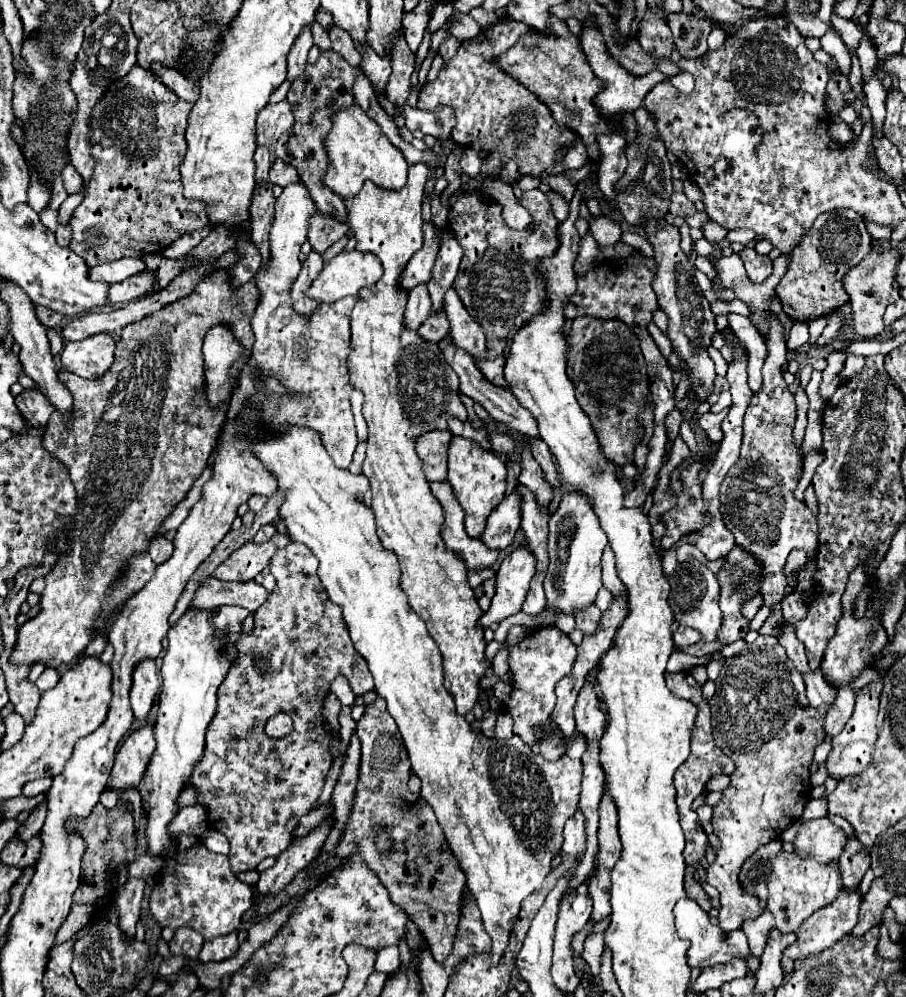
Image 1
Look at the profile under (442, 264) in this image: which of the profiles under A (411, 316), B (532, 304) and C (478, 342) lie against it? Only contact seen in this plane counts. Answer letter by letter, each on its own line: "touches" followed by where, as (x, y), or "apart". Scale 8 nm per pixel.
A: touches (429, 295)
B: touches (462, 253)
C: touches (444, 295)

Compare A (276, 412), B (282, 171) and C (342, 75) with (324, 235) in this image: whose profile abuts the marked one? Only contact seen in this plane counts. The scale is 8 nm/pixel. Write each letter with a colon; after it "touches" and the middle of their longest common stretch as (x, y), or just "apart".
A: touches (309, 223)
B: apart
C: touches (327, 214)

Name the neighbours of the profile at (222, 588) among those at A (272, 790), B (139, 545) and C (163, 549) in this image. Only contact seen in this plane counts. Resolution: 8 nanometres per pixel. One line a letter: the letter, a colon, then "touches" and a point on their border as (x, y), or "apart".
A: touches (263, 602)
B: apart
C: apart

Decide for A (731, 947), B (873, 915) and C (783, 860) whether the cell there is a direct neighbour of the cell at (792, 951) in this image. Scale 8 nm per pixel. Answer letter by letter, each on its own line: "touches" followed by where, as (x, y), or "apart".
A: apart
B: touches (857, 916)
C: touches (819, 909)

